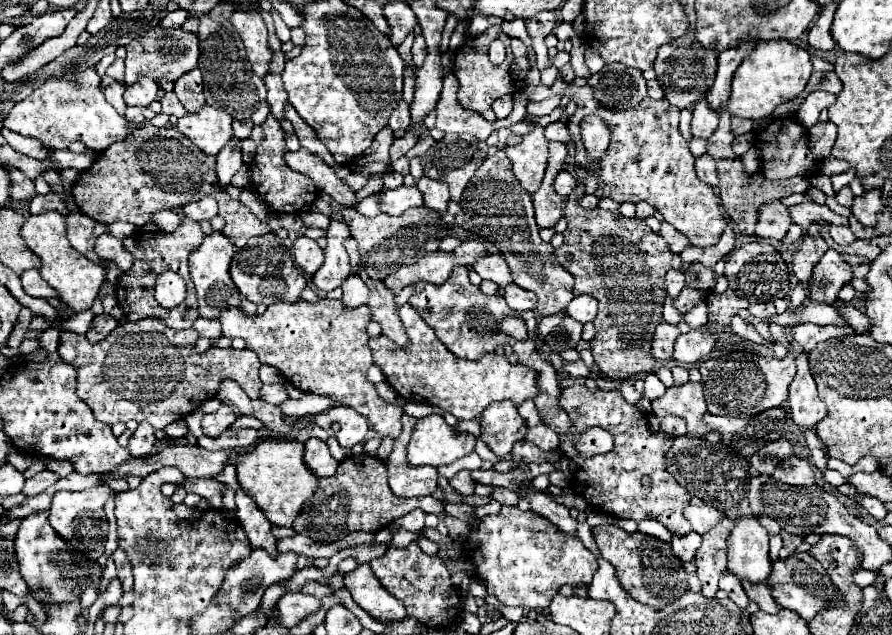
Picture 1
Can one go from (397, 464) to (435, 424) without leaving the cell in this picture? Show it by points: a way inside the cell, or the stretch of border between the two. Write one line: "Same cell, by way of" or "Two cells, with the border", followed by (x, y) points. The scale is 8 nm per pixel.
Two cells, with the border (417, 420), (410, 443), (406, 448), (408, 462), (412, 466), (430, 465), (436, 468)

